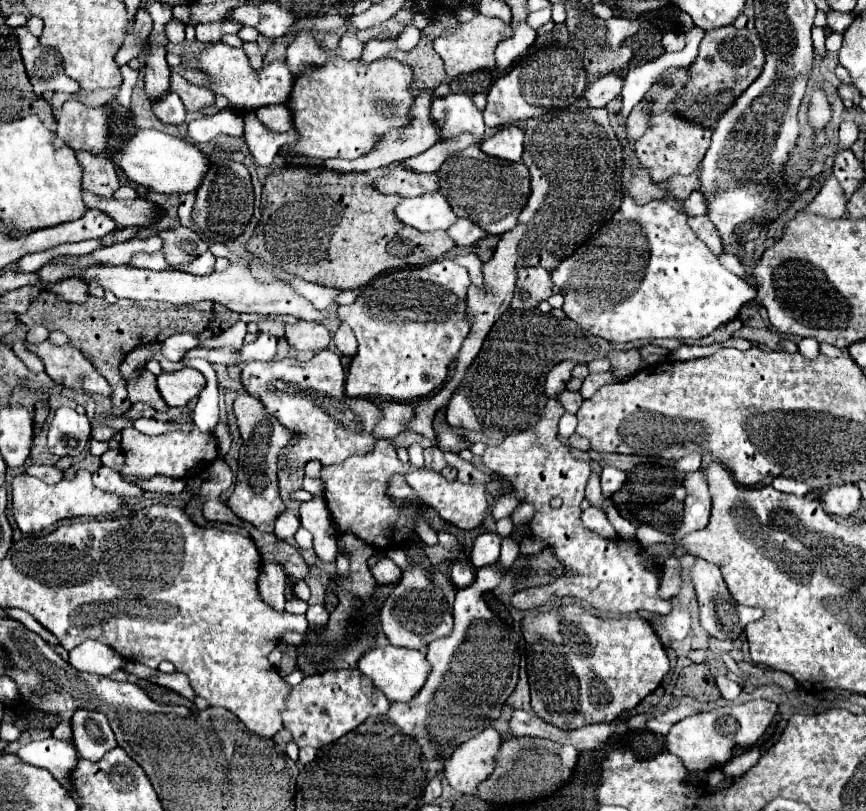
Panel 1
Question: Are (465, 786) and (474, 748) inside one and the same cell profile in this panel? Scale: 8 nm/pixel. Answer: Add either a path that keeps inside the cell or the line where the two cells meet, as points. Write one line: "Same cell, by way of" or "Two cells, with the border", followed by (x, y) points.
Same cell, by way of (464, 785)

